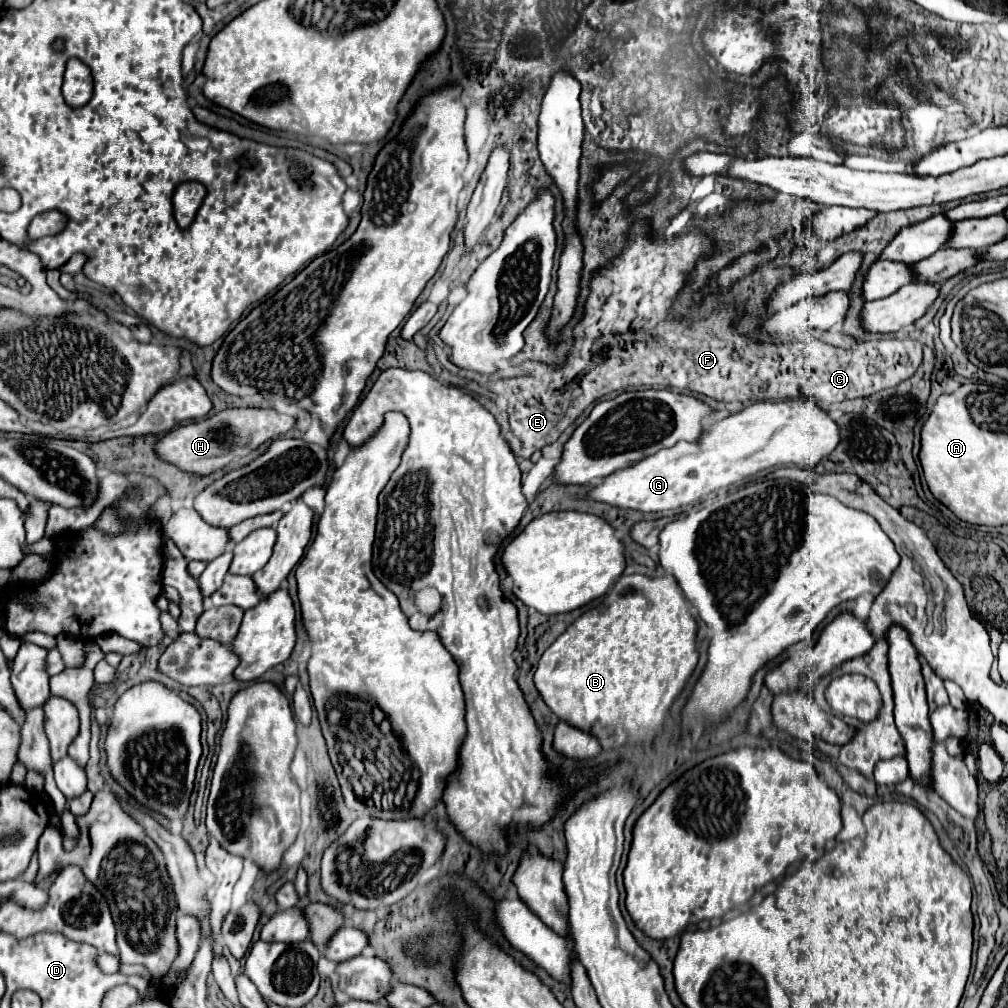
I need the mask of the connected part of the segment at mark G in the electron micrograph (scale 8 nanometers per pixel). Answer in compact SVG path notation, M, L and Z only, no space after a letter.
M812 400L756 402L738 414L714 422L710 428L700 444L678 442L606 476L588 498L642 512L674 510L766 468L796 464L814 470L842 440L838 424Z

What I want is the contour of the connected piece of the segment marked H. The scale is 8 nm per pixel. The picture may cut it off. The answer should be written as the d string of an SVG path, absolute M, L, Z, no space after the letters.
M228 408L212 418L190 422L186 426L180 426L166 436L156 446L156 452L162 460L178 466L180 470L194 472L194 474L210 474L214 470L224 468L234 458L246 456L266 440L286 434L296 424L294 416L280 414L274 408Z

